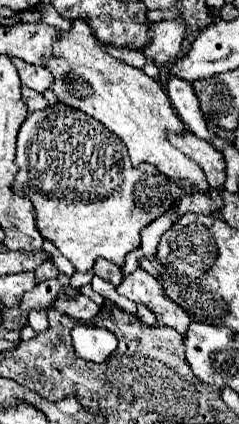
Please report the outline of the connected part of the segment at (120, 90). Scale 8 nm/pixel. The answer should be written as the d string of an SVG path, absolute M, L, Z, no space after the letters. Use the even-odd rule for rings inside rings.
M84 18L74 20L70 30L58 34L52 44L52 56L46 56L44 66L54 76L50 90L56 94L58 102L90 114L112 130L126 144L134 166L142 162L154 164L170 180L182 180L188 194L192 194L192 186L198 186L204 192L210 188L202 168L166 138L166 132L184 130L184 124L176 116L160 82L110 56ZM78 78L84 84L78 84Z

